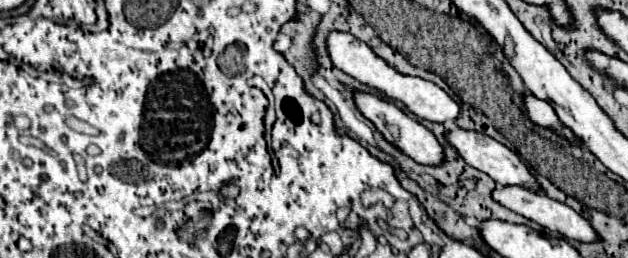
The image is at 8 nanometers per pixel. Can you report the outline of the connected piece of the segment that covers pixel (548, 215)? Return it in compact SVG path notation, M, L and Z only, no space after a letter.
M496 187L492 191L492 199L496 199L500 205L508 207L510 211L518 213L518 215L524 215L526 219L530 221L536 221L538 225L542 225L544 229L550 229L550 231L556 231L556 233L562 233L564 237L568 239L578 239L578 241L594 241L596 239L596 233L594 229L590 227L590 223L578 215L574 209L570 209L566 203L560 203L560 201L554 201L542 193L536 193L536 191L524 191L524 187Z

